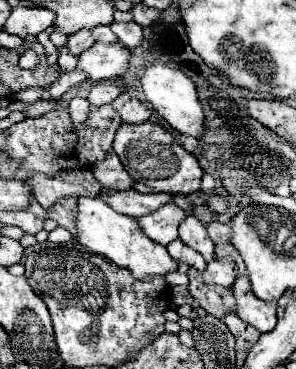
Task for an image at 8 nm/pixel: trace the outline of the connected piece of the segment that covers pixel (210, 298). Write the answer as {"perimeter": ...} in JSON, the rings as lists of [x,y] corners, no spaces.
{"perimeter":[[[189,269],[187,271],[189,277],[189,293],[195,297],[195,301],[213,317],[223,319],[227,313],[235,313],[235,299],[231,289],[219,287],[219,285],[211,285],[211,283],[203,283],[201,273],[197,269]]]}

